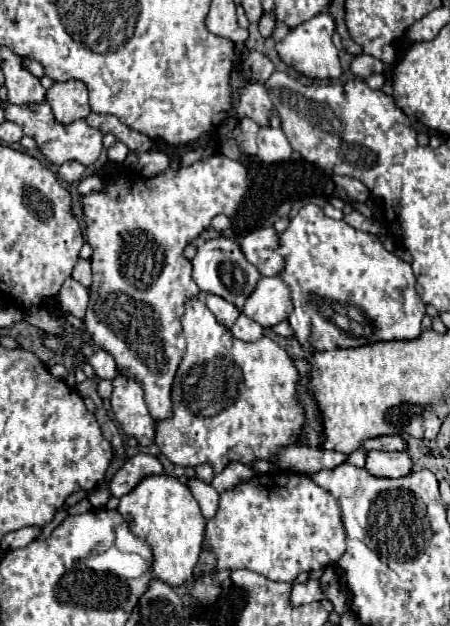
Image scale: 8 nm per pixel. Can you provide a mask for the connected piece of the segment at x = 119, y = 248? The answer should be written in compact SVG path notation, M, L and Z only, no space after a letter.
M215 153L209 159L195 161L191 167L171 163L171 167L161 175L143 179L133 187L123 183L123 179L109 181L101 193L83 197L87 241L93 247L93 287L89 291L91 305L85 315L85 327L91 339L115 357L119 373L141 383L145 401L155 421L163 421L173 415L171 383L185 353L185 339L179 319L183 313L183 303L189 297L201 295L191 277L191 263L181 253L185 245L189 245L203 229L209 227L215 215L235 217L245 195L245 175L247 169L239 161Z

